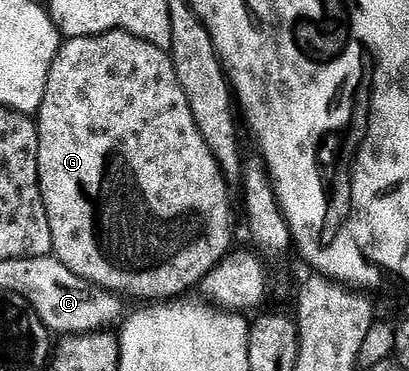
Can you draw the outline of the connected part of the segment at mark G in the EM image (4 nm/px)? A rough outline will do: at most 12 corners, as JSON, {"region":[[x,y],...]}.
{"region":[[75,36],[38,185],[53,255],[181,297],[234,240],[231,185],[165,48]]}

